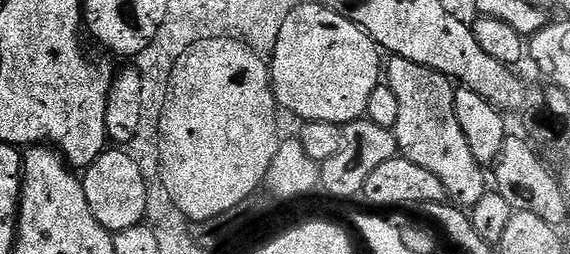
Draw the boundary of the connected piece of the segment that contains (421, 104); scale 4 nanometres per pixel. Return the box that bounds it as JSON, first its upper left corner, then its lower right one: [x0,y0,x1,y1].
[386,56,490,206]

